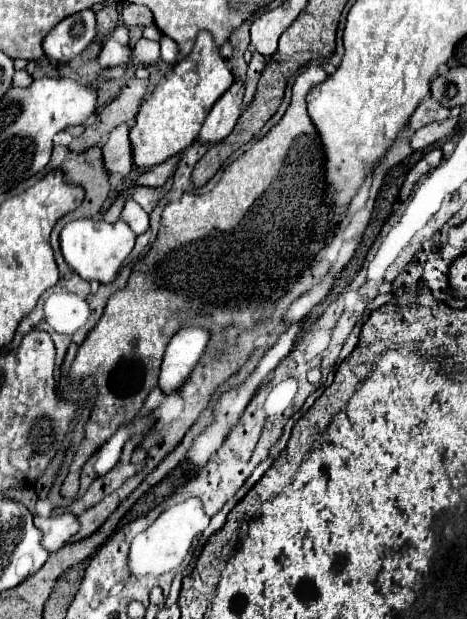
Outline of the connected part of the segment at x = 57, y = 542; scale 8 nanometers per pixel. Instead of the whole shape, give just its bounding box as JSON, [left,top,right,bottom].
[35,514,79,552]

